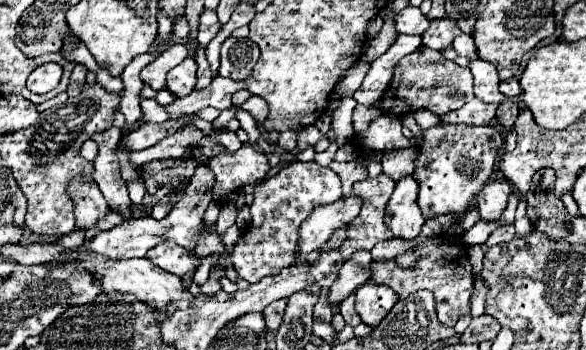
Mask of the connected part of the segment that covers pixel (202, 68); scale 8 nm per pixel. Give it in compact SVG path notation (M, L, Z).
M198 48L196 54L194 54L194 60L198 62L198 84L196 84L196 90L202 90L206 88L210 82L212 82L212 72L210 72L210 64L204 56L204 48Z

